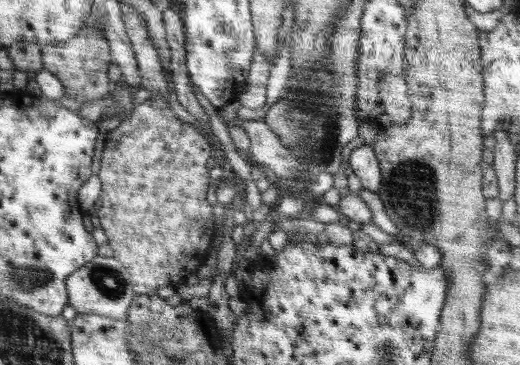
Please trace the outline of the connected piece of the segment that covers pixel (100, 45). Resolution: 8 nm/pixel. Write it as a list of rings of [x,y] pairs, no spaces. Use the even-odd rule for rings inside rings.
[[[89,18],[87,25],[83,26],[73,39],[42,46],[42,64],[47,71],[54,73],[55,77],[62,81],[65,97],[75,99],[81,105],[84,102],[103,100],[109,95],[109,46],[104,33],[93,19]]]

